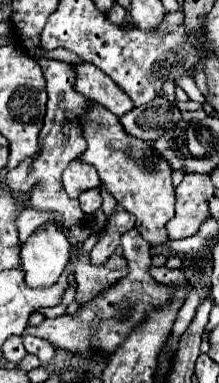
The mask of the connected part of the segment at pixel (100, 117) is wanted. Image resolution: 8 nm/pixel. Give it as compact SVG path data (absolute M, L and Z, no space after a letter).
M91 105L89 107L87 115L83 117L83 135L85 135L85 141L87 141L87 151L79 159L93 165L97 169L99 177L101 177L101 183L117 199L117 203L123 209L127 209L129 213L135 215L135 219L137 219L135 227L139 229L141 237L145 241L149 241L151 245L161 245L161 243L169 241L165 225L175 215L175 189L171 185L171 167L159 155L153 153L149 141L141 141L141 139L135 139L129 133L125 133L123 125L119 123L119 117L115 117L103 105Z

